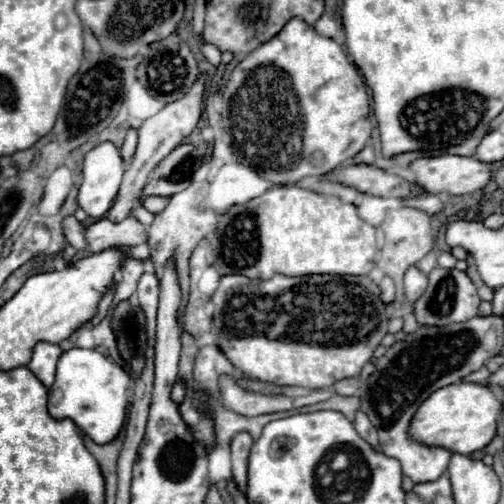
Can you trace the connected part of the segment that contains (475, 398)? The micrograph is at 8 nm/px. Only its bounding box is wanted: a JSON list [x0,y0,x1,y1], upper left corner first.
[409,382,501,454]

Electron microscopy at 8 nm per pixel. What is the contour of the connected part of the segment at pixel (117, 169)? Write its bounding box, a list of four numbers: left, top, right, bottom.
[77,142,123,220]

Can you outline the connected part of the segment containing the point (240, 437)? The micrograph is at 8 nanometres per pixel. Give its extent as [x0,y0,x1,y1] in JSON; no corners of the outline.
[231,432,253,492]

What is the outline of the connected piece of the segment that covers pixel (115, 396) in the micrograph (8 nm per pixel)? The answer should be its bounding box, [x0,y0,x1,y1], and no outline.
[49,348,129,444]

